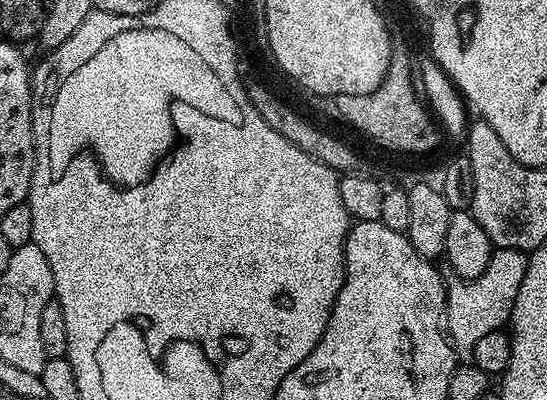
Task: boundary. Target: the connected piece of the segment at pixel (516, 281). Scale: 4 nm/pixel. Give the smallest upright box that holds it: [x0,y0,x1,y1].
[445,248,528,362]

